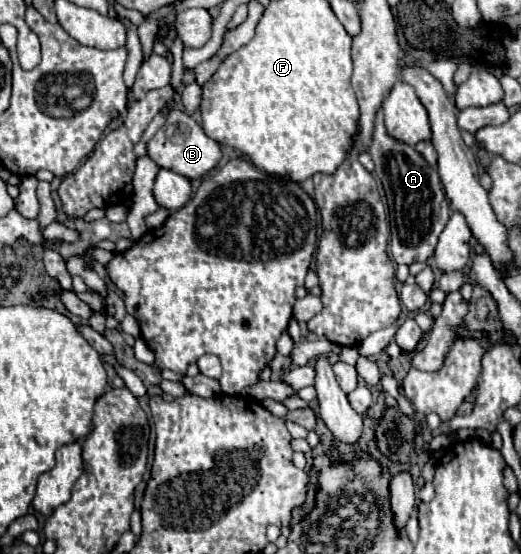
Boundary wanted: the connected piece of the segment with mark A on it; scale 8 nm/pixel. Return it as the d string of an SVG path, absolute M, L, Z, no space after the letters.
M383 109L375 115L373 141L369 145L369 155L375 163L375 175L381 179L391 221L391 257L395 263L411 265L415 261L427 261L437 245L437 239L449 221L449 207L445 203L445 193L437 169L433 169L415 147L391 137L383 123Z

